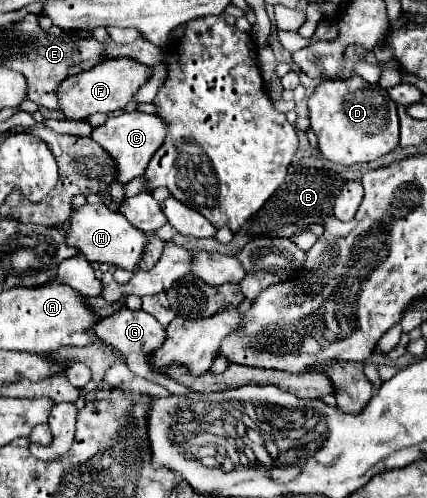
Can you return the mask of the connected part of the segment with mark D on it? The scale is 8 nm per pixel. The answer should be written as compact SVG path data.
M360 76L334 78L316 86L308 100L310 124L318 138L318 150L334 164L352 166L378 160L398 146L396 102L380 84L368 84Z

